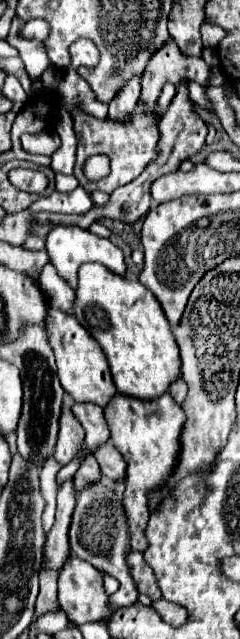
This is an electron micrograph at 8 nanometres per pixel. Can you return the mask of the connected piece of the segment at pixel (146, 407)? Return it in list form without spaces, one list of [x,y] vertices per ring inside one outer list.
[[[168,392],[148,402],[136,400],[132,396],[116,394],[104,408],[104,416],[110,428],[110,440],[116,448],[124,448],[124,460],[128,464],[126,492],[122,498],[122,506],[130,532],[130,548],[144,552],[148,548],[148,540],[144,534],[148,522],[146,492],[156,488],[156,484],[164,484],[164,480],[168,480],[168,472],[172,472],[172,464],[176,462],[176,452],[180,450],[178,436],[184,424],[184,412]]]

